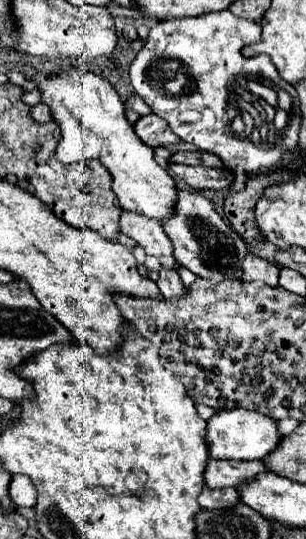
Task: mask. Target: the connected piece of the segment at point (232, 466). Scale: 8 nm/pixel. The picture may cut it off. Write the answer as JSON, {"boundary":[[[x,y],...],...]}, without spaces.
{"boundary":[[[208,459],[204,469],[204,485],[208,489],[226,489],[234,487],[234,483],[242,483],[244,479],[252,479],[254,475],[266,471],[262,461],[218,461]]]}

